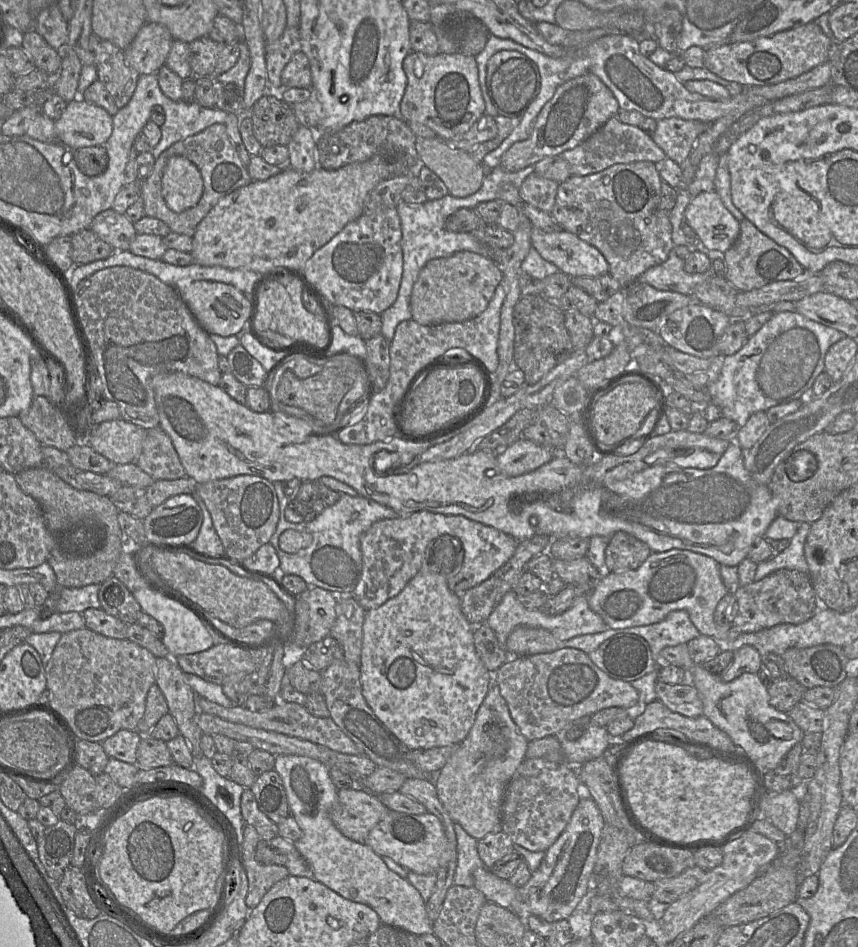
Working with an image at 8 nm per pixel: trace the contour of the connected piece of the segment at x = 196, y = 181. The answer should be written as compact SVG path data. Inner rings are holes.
M183 156L167 162L162 177L162 195L167 206L180 213L194 207L203 194L203 179L197 166Z

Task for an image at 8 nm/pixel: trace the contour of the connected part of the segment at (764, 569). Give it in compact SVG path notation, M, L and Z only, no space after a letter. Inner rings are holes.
M801 523L785 550L769 560L758 563L754 581L759 581L782 568L795 569L808 574L809 566L805 558L805 543L810 528L811 524Z

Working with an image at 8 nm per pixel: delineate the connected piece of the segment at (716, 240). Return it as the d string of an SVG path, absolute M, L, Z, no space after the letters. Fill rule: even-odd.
M715 191L701 192L693 197L685 210L684 220L696 232L703 243L705 252L712 260L722 257L735 243L740 233L740 222L724 206Z

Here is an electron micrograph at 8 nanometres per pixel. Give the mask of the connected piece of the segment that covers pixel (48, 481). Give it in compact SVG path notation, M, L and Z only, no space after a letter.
M45 466L25 469L15 479L19 488L39 504L47 529L57 538L56 547L46 561L55 573L57 590L39 607L41 618L47 618L57 612L60 590L101 584L113 576L121 553L126 548L130 553L130 544L118 524L119 511L108 496L77 490Z

